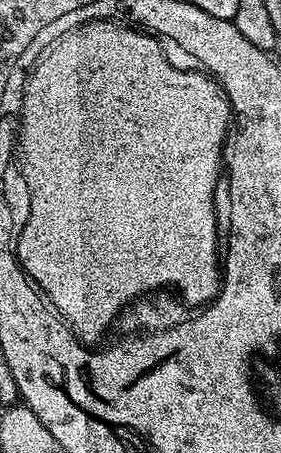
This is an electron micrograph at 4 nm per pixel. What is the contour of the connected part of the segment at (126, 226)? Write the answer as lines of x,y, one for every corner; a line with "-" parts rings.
87,21
84,25
79,25
76,29
67,29
56,41
48,43
47,47
40,51
39,58
35,61
35,66
31,69
31,74
27,77
27,86
23,89
23,117
17,134
17,153
21,158
21,177
27,181
27,193
31,196
31,210
27,213
27,222
22,222
17,236
17,252
19,263
23,266
23,272
31,278
32,282
41,290
42,296
49,302
50,308
61,318
64,325
88,347
95,347
100,344
103,332
114,323
119,317
119,312
126,307
130,301
135,301
138,297
143,297
146,293
151,293
154,289
163,289
166,285
175,285
175,289
194,307
206,307
219,296
221,288
221,259
217,255
217,225
215,223
215,188
221,185
221,170
225,165
225,142
229,137
229,126
233,121
233,110
227,96
223,94
222,88
214,77
202,72
189,69
178,69
165,59
163,48
156,43
153,37
142,29
136,29
130,24
122,23
118,25
115,21

